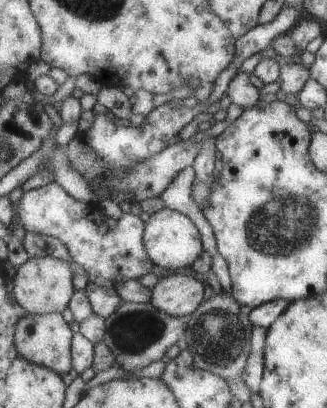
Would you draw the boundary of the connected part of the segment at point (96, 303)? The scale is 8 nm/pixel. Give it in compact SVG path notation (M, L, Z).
M54 181L27 191L19 202L18 215L26 231L59 238L67 246L73 261L83 266L88 273L90 282L85 292L93 311L106 320L123 303L117 292L117 284L139 279L148 274L153 263L144 250L144 223L141 222L141 218L130 213L122 214L118 220L109 218L109 240L107 240L105 234L101 236L97 222L91 222L95 210L97 206L76 200L61 184Z

